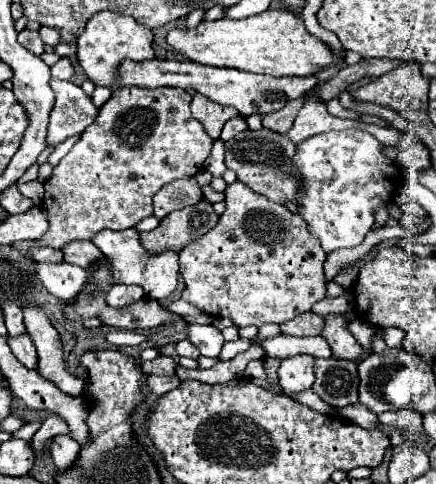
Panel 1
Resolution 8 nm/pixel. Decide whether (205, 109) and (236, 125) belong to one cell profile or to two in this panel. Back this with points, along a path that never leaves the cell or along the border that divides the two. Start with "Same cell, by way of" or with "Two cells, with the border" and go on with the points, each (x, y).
Two cells, with the border (220, 139), (222, 129), (226, 122), (239, 115)

